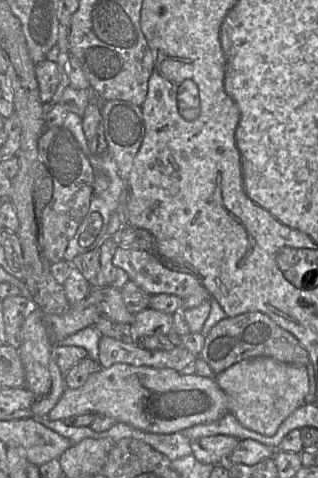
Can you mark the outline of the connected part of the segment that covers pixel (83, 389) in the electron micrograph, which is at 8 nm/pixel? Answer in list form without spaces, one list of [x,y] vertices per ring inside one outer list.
[[[117,363],[91,374],[80,388],[66,388],[47,418],[64,420],[88,412],[111,416],[144,432],[170,434],[215,421],[229,411],[228,398],[214,378],[196,373],[182,375],[171,368]]]

